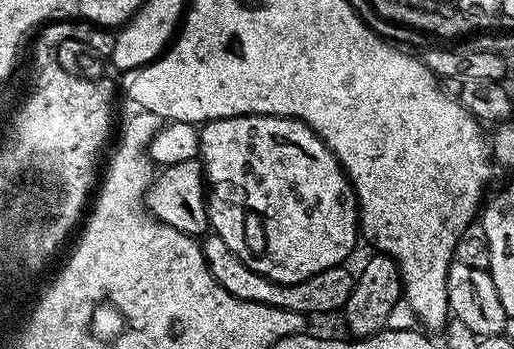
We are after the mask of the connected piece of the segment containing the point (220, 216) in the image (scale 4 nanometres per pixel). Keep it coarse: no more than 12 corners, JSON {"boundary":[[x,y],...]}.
{"boundary":[[303,121],[200,128],[209,225],[298,283],[359,243],[357,196]]}

